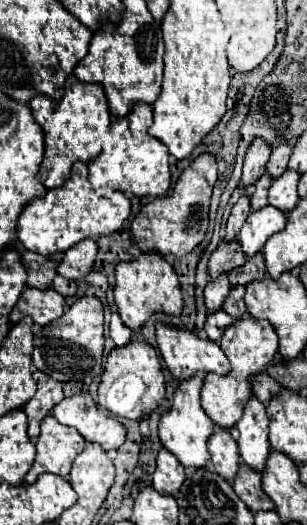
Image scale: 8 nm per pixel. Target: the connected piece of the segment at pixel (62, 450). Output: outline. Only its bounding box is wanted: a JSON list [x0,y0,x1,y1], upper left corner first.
[26,415,86,483]

